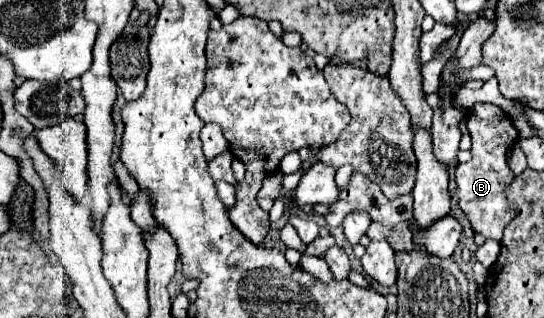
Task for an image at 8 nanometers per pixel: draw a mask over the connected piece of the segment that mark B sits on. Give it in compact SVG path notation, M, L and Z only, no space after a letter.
M475 103L467 115L467 129L473 139L471 161L461 163L455 169L455 197L463 213L467 215L475 233L481 233L487 239L501 241L505 225L513 219L513 209L505 203L505 187L513 181L513 171L507 165L507 153L519 139L519 131L513 127L511 119L503 113L501 107L493 103Z

